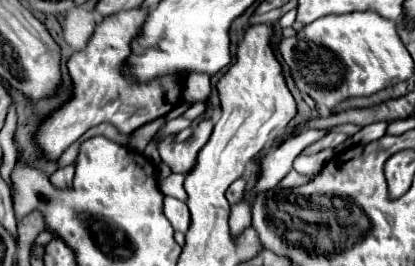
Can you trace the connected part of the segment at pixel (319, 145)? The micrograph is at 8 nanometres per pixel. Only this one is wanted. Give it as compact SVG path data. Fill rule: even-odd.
M338 125L332 128L338 128L338 130L332 130L330 128L328 133L318 140L316 143L308 146L302 153L303 154L315 154L326 148L336 148L340 144L344 143L349 137L348 135L339 132L339 127L342 125Z

